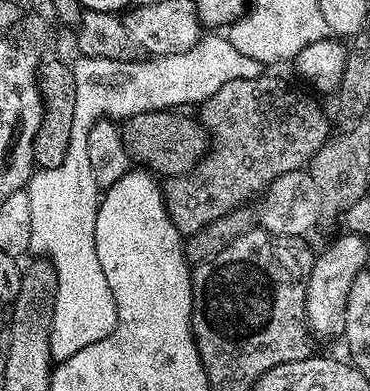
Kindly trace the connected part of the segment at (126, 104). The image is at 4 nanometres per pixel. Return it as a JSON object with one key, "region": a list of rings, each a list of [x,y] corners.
{"region":[[[217,32],[206,33],[191,48],[187,48],[187,52],[153,56],[145,60],[149,62],[120,62],[84,56],[78,59],[78,62],[72,63],[75,76],[75,120],[71,124],[71,144],[67,144],[67,156],[63,164],[55,168],[34,169],[27,187],[31,200],[29,249],[34,255],[48,259],[57,273],[57,289],[53,296],[49,323],[49,347],[57,360],[69,358],[75,352],[87,348],[87,344],[103,340],[103,336],[107,336],[117,327],[115,296],[107,284],[107,276],[103,276],[103,268],[99,268],[99,256],[95,256],[95,216],[99,187],[95,184],[95,175],[91,172],[91,159],[87,157],[87,136],[91,128],[98,120],[104,118],[124,120],[133,117],[134,114],[146,114],[148,110],[193,108],[215,96],[215,92],[219,92],[223,84],[231,84],[231,80],[259,78],[263,74],[262,62],[251,60],[251,56],[243,56],[243,52],[237,51],[235,44],[231,44],[228,37]]]}

